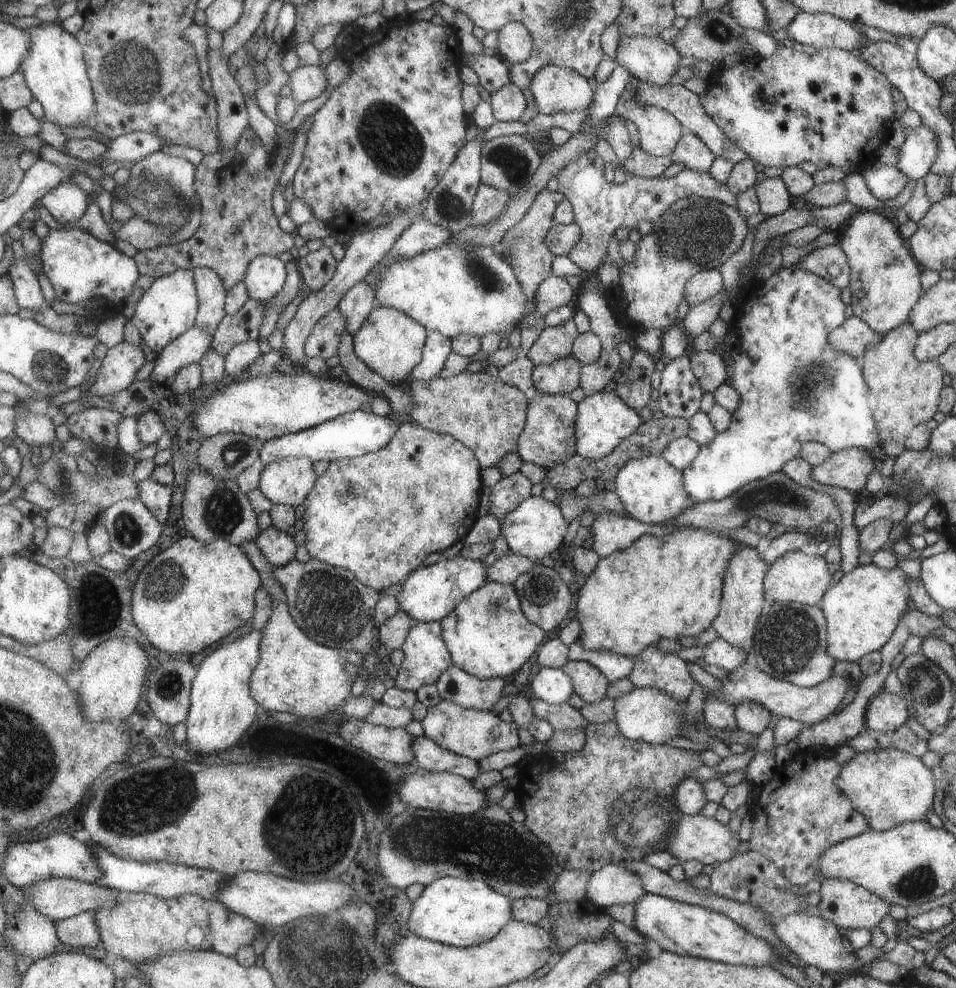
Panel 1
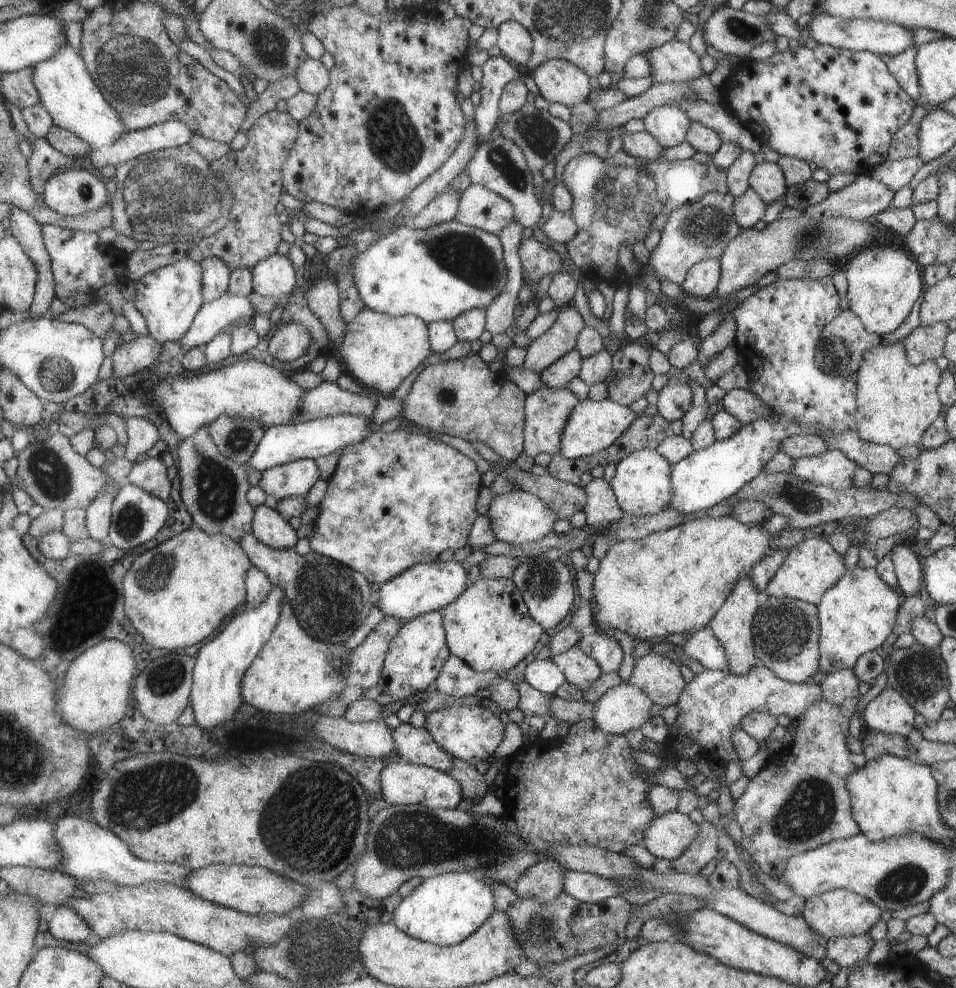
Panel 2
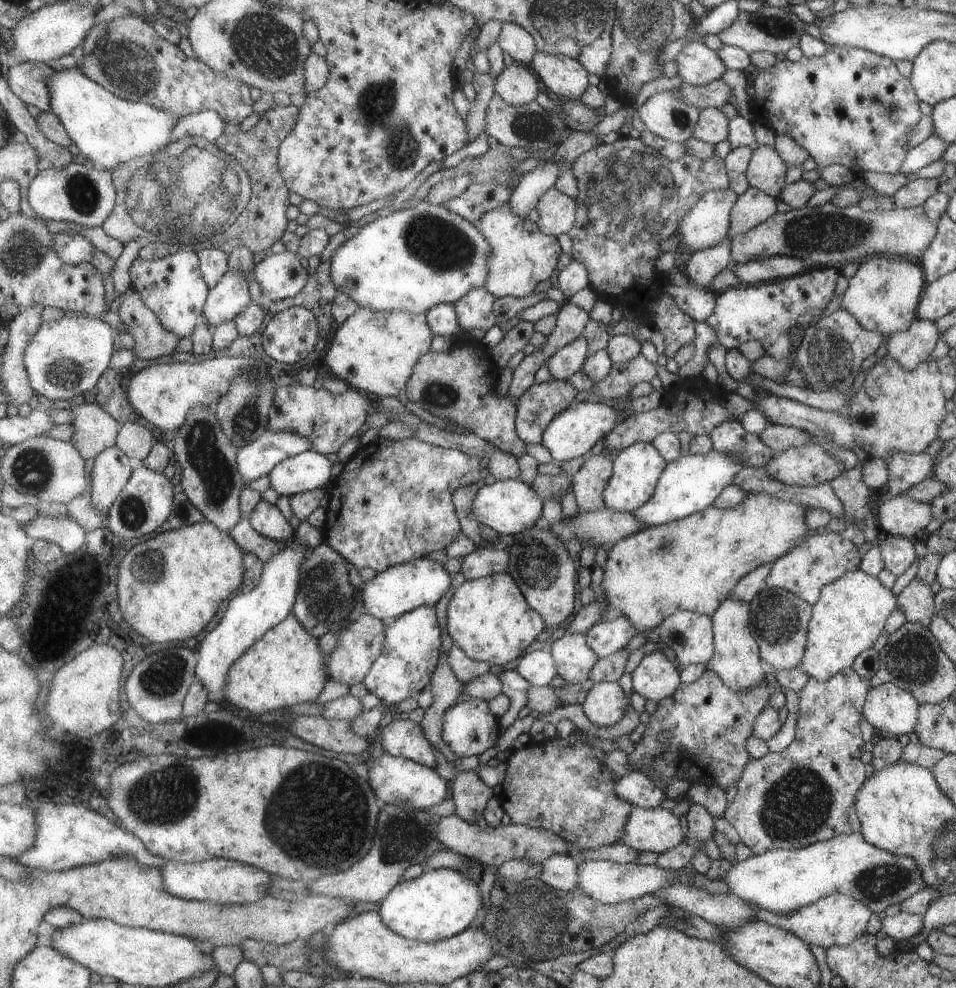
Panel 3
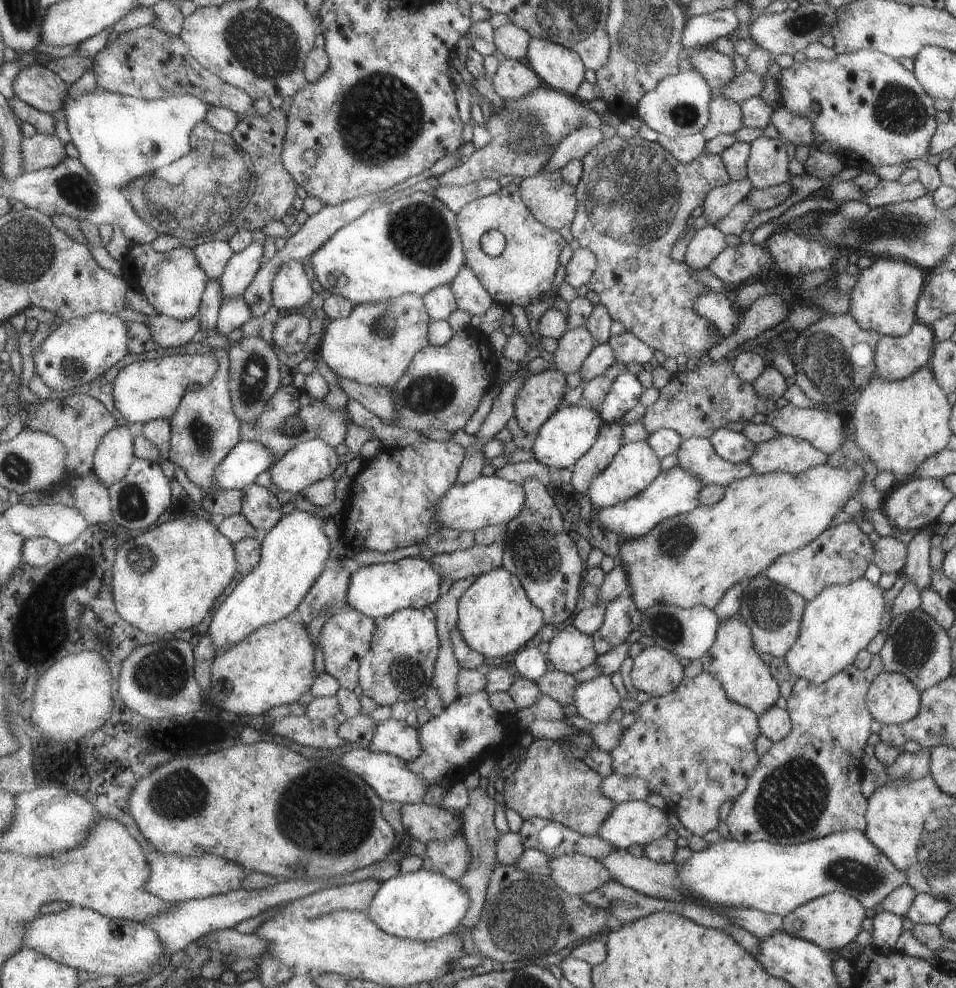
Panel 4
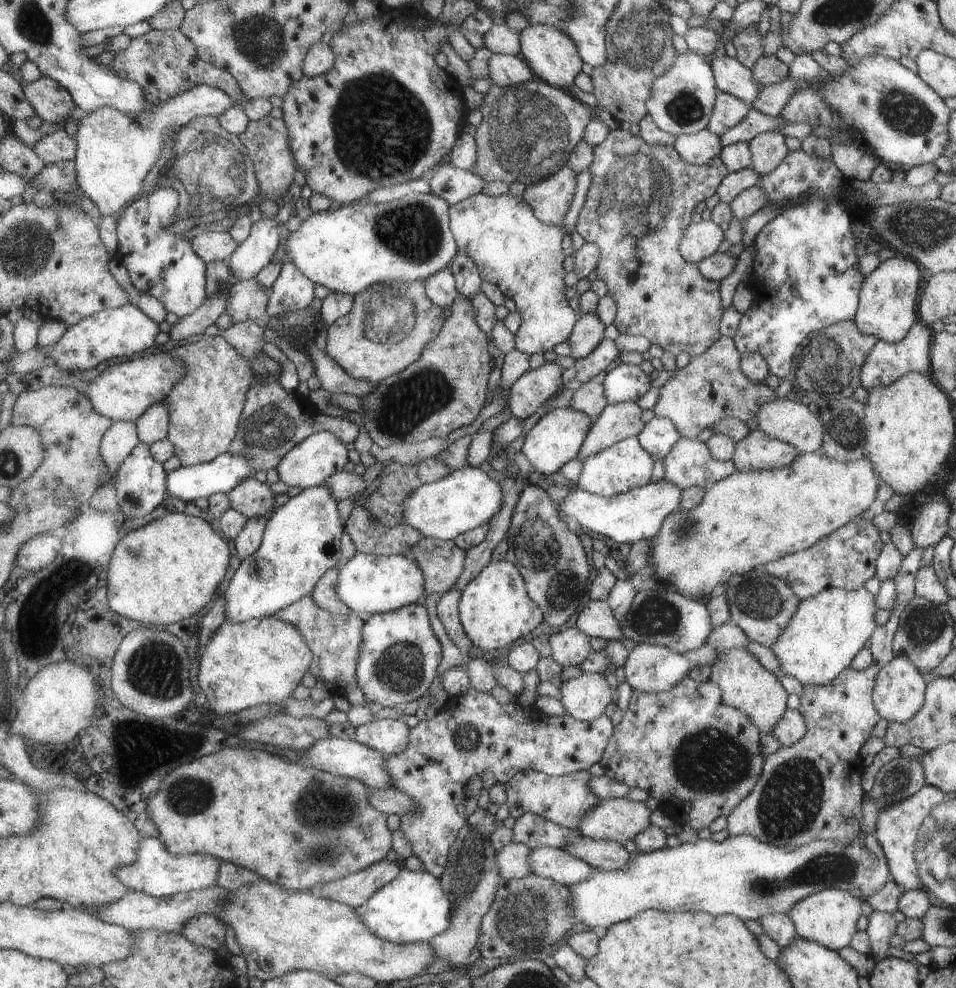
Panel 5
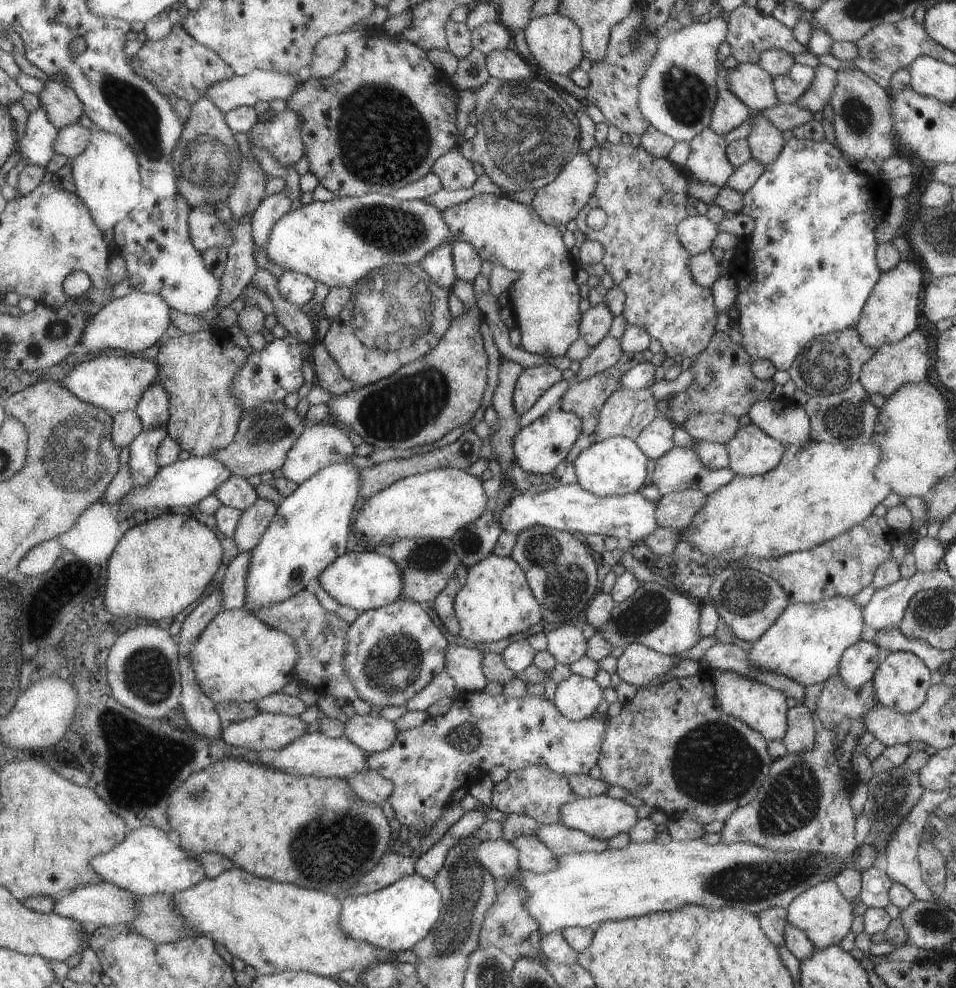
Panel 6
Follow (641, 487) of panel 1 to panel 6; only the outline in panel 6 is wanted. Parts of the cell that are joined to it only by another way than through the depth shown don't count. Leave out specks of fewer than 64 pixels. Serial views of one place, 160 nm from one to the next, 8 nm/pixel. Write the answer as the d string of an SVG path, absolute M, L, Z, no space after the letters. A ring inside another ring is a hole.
M608 437L581 450L572 464L577 484L583 489L596 496L613 496L633 493L644 485L647 458L633 440L626 437Z

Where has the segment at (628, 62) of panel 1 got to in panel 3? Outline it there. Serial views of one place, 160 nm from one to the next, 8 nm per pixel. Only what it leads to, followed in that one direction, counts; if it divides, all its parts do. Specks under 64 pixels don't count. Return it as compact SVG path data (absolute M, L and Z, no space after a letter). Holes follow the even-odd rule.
M700 42L685 44L677 52L674 61L682 82L691 86L701 86L718 80L727 70L716 52Z

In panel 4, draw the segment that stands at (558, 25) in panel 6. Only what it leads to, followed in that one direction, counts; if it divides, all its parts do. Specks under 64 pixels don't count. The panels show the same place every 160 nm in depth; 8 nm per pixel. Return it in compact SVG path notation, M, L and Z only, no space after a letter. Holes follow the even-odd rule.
M531 37L525 59L548 88L575 95L582 85L586 70L582 58L562 45Z

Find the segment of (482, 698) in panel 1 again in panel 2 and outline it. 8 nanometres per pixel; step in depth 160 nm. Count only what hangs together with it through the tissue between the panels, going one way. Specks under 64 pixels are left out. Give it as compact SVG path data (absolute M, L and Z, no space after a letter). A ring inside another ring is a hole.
M451 655L434 686L443 694L463 698L469 694L475 695L481 688L488 688L499 678L500 674L493 671L475 672L461 658Z

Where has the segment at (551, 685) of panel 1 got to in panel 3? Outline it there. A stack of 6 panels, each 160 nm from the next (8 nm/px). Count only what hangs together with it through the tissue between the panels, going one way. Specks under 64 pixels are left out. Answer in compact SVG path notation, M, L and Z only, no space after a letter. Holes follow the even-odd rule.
M546 649L529 650L524 653L519 658L515 672L529 685L535 687L550 685L551 678L556 676L553 660Z

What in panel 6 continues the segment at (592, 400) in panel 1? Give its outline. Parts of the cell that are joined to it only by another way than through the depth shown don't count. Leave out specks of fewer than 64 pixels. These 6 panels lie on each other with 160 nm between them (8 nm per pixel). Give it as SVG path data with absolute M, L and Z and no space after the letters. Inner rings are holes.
M554 407L541 414L527 426L523 426L512 439L514 462L521 470L533 475L549 475L570 450L571 445L581 436L582 422L573 413L563 412Z

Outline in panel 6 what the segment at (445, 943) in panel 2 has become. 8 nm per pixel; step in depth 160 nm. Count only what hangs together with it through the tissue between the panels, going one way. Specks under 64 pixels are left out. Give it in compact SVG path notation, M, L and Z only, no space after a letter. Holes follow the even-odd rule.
M418 873L411 874L378 892L358 896L351 894L343 898L339 924L353 940L361 940L396 954L412 950L425 936L430 935L431 928L438 924L443 902L442 893L434 880L423 878Z

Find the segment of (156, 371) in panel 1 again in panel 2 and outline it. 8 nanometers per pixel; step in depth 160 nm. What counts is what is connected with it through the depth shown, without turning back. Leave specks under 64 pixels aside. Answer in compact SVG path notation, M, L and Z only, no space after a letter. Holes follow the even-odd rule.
M227 291L221 298L201 307L190 331L179 340L181 351L187 353L194 348L205 348L231 323L244 316L253 317L255 314L255 307L249 297L235 296Z

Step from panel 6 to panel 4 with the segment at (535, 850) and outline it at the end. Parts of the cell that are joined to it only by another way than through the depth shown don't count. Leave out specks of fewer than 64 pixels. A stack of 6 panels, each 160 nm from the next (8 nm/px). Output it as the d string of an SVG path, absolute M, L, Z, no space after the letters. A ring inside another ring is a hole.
M579 854L550 857L547 866L551 870L549 878L559 889L579 897L612 880L601 862Z

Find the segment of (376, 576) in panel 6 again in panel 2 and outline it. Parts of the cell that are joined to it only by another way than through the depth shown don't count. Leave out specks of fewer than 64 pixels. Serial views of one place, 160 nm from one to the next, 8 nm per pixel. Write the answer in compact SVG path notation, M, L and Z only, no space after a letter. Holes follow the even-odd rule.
M454 558L451 561L419 563L408 568L402 575L379 586L375 602L385 615L399 617L403 622L433 611L442 611L455 602L466 590L467 570Z

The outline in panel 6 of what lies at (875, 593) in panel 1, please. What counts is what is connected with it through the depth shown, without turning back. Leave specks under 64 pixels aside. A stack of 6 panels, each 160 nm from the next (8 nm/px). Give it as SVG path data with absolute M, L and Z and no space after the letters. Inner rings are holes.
M833 596L818 603L789 604L775 623L751 643L747 660L753 670L779 674L807 687L837 675L842 653L857 643L861 628L861 607L849 598Z

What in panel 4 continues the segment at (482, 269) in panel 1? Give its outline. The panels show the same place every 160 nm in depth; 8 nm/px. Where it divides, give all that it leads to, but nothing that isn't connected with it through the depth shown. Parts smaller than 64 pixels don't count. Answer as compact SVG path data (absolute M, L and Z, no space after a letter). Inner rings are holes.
M415 189L411 195L370 209L337 230L323 246L319 246L310 262L317 280L332 295L349 298L356 304L375 303L387 302L403 294L425 297L441 284L452 284L465 265L465 250L457 214L435 194Z

